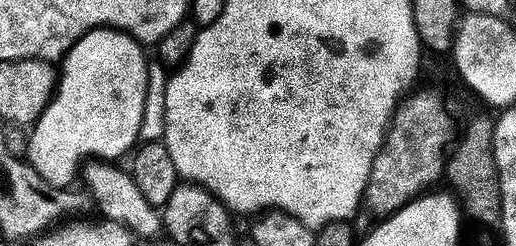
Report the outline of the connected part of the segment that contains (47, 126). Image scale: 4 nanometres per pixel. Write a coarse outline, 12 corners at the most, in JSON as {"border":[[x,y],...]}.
{"border":[[97,28],[63,57],[28,163],[68,189],[143,136],[151,65]]}

